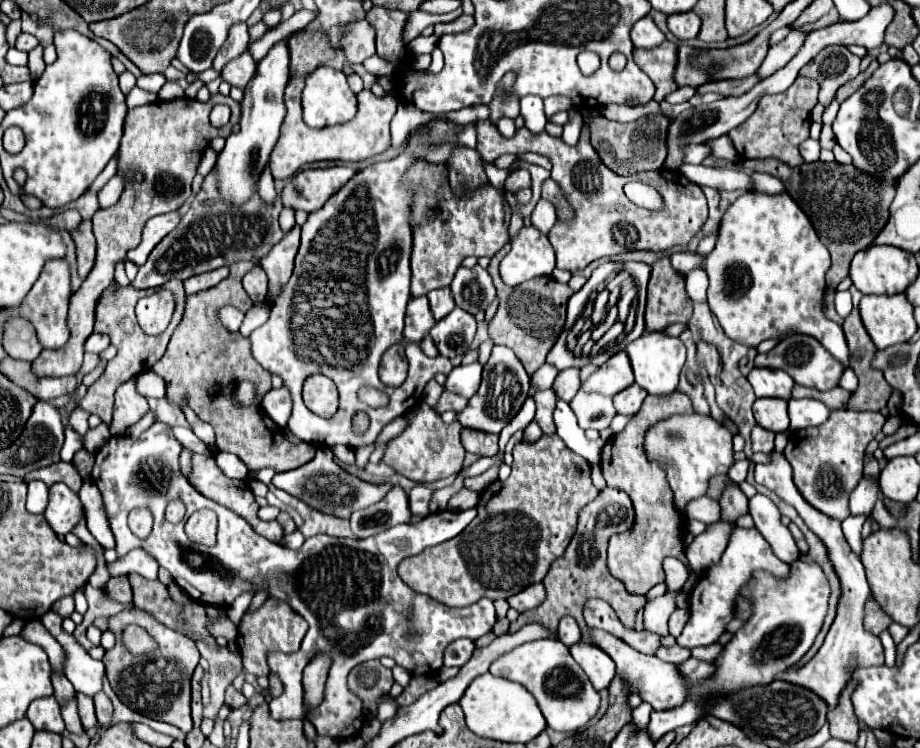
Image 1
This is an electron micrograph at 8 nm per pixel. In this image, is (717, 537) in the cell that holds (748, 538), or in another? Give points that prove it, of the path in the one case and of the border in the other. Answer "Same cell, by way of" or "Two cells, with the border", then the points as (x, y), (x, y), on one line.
Two cells, with the border (702, 574), (708, 567), (712, 567), (712, 565), (720, 561), (722, 553), (724, 553), (724, 549), (726, 549), (728, 544), (730, 533), (735, 525)

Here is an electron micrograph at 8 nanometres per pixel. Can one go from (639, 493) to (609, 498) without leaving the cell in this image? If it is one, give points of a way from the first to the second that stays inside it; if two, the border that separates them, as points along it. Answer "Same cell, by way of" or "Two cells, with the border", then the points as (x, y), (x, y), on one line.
Two cells, with the border (608, 486), (625, 491), (632, 500), (635, 511), (632, 528), (623, 533), (612, 535), (607, 546), (607, 568), (616, 578)

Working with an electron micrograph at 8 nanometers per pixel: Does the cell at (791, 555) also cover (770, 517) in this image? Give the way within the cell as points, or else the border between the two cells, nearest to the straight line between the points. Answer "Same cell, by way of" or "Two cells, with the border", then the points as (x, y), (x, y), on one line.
Same cell, by way of (780, 538)

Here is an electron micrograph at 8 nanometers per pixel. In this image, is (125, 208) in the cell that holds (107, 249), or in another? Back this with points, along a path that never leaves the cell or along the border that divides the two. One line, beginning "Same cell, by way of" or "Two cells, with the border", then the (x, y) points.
Same cell, by way of (117, 230)

